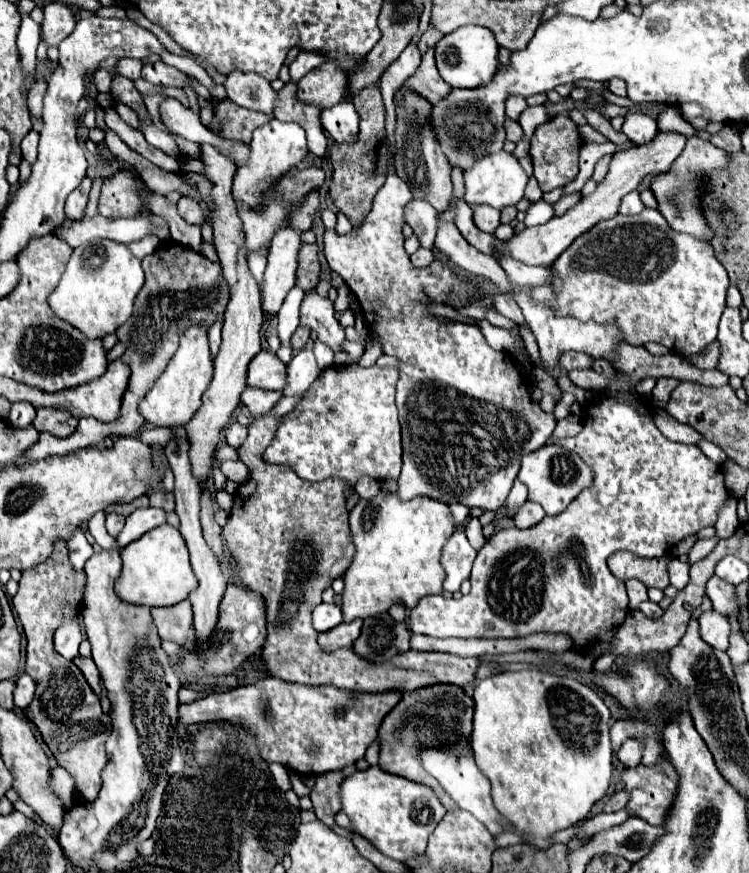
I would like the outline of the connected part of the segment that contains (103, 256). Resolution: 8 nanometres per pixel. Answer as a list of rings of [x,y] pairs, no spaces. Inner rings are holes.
[[[97,239],[89,245],[89,249],[83,249],[81,245],[73,251],[57,289],[49,295],[47,301],[57,317],[81,329],[87,337],[95,339],[117,331],[117,327],[129,319],[133,301],[141,287],[141,259],[137,259],[123,243]]]

